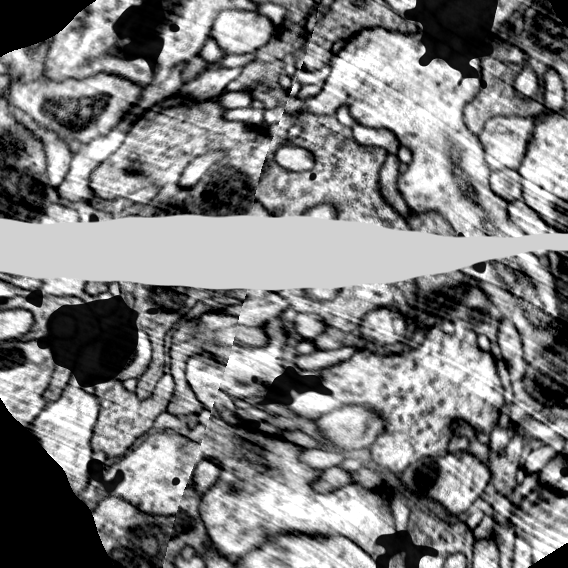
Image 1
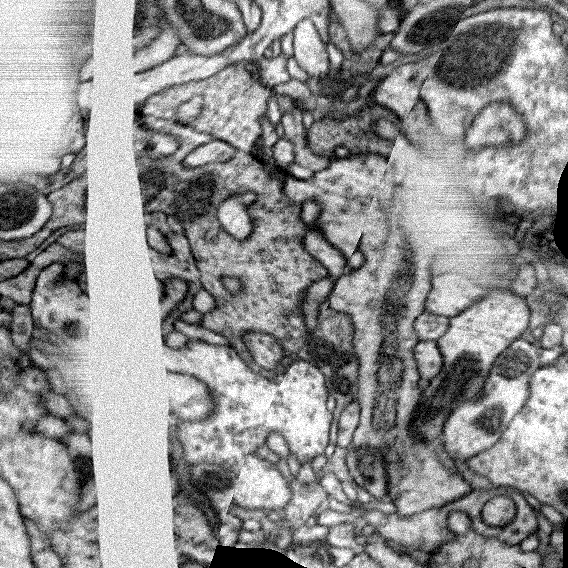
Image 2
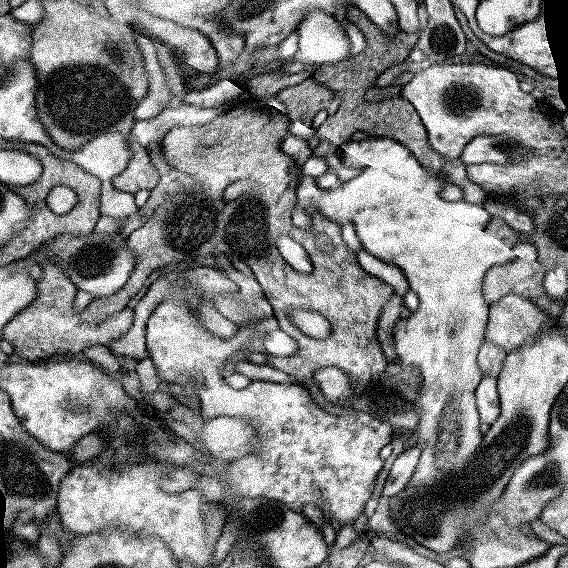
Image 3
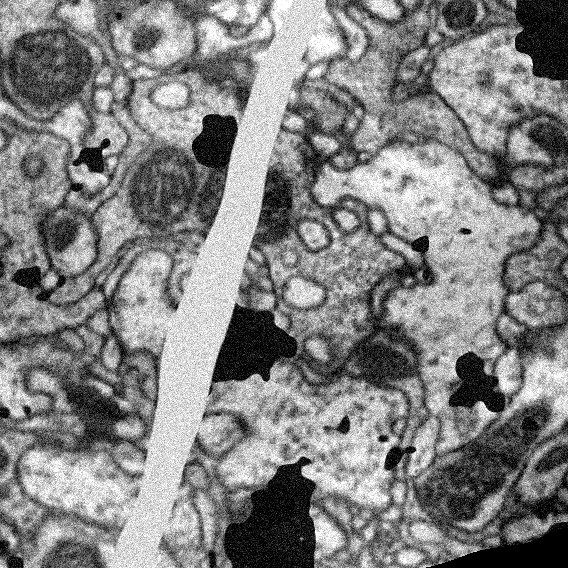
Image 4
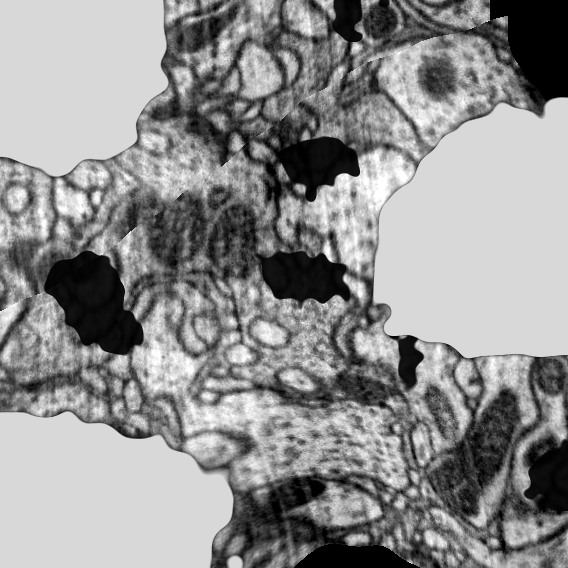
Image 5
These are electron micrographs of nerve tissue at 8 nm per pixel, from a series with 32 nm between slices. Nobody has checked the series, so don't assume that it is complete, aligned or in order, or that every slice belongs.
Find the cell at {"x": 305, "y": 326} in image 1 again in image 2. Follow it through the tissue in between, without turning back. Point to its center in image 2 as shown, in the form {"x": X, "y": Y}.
{"x": 204, "y": 304}

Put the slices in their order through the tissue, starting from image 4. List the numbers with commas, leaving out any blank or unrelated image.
4, 5, 3, 1, 2

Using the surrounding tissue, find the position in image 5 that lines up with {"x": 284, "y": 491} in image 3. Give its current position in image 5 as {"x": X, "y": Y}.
{"x": 313, "y": 469}

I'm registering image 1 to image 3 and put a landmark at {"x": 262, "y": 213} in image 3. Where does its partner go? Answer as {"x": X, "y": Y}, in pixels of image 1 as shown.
{"x": 239, "y": 171}

